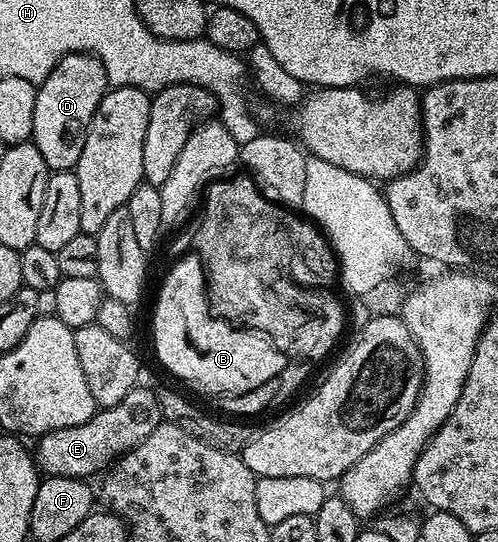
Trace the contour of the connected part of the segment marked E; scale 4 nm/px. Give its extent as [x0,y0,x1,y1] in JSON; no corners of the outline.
[33,388,165,479]

